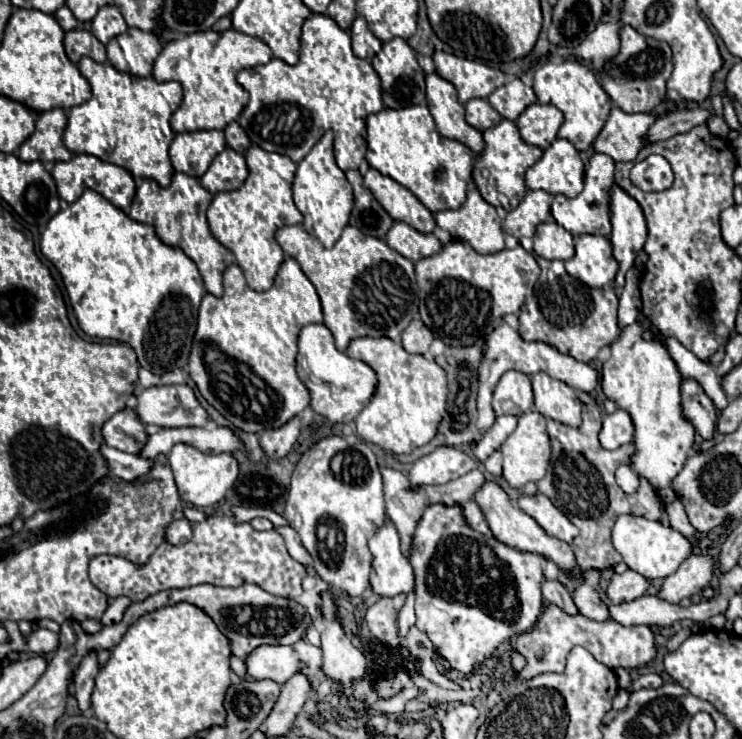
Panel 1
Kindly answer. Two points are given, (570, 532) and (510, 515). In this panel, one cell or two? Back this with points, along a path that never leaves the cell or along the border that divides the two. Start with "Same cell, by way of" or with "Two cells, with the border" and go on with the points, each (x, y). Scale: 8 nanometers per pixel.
Two cells, with the border (515, 502), (517, 507), (520, 507), (528, 516), (532, 516), (548, 534), (570, 544)

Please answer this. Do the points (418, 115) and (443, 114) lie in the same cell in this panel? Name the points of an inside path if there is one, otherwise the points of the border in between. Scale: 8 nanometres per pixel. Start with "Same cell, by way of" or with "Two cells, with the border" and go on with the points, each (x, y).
Two cells, with the border (427, 105), (436, 123), (436, 130), (446, 136), (446, 138), (453, 138), (458, 140), (458, 142), (463, 142), (470, 148), (474, 156)

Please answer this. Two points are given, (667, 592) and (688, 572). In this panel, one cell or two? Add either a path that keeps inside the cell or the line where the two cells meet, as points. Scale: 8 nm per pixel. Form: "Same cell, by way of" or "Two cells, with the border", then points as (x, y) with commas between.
Same cell, by way of (680, 585)

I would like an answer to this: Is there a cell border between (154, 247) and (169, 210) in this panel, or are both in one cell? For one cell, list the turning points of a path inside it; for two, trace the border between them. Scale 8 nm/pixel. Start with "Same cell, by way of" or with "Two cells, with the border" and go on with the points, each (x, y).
Two cells, with the border (126, 210), (127, 215), (132, 220), (152, 224), (162, 242), (170, 246), (182, 248), (192, 258), (196, 266), (198, 266), (207, 293)

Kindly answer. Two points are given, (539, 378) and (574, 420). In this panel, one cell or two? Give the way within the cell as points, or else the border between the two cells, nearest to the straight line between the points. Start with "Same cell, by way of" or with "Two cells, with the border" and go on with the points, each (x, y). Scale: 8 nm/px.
Same cell, by way of (539, 394)

